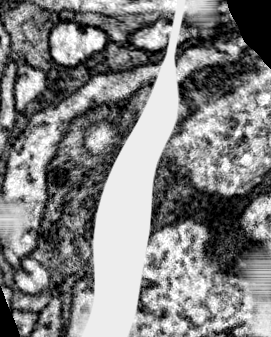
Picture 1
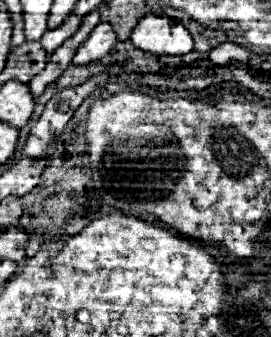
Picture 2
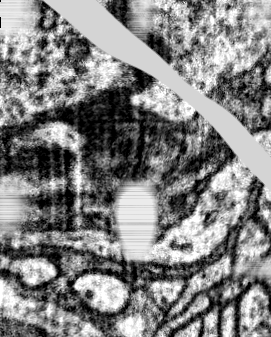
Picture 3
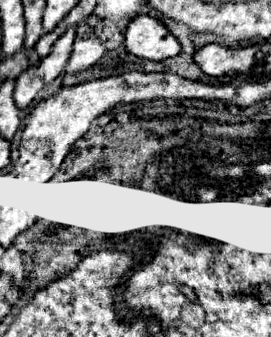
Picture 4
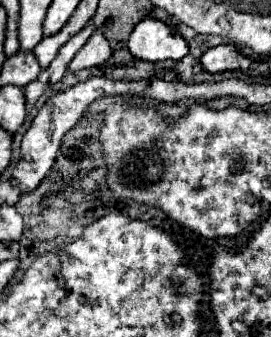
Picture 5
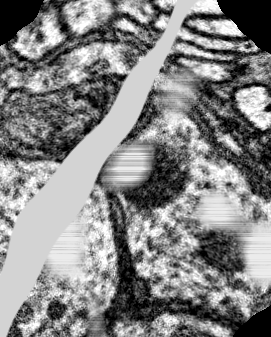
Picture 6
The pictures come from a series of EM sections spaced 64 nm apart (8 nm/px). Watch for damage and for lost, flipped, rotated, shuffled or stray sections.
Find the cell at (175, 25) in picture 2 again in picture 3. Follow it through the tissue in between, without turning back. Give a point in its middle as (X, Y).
(106, 293)

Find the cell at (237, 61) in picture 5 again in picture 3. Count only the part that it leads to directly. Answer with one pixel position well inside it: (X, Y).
(33, 271)

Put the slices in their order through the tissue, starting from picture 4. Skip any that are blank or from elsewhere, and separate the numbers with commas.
4, 3, 1, 5, 6, 2

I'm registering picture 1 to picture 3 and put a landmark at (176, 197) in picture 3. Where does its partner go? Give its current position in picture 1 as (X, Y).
(67, 182)

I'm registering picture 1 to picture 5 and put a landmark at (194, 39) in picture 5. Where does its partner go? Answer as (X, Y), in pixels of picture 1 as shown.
(108, 21)

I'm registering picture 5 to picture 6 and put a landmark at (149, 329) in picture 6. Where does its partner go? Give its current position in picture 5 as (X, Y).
(257, 267)

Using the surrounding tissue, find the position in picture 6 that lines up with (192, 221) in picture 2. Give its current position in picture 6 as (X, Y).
(138, 249)

